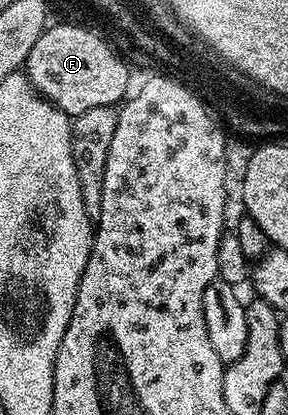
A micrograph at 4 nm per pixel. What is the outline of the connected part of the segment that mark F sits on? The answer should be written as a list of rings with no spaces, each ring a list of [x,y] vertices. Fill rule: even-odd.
[[[53,23],[46,27],[26,63],[26,75],[33,88],[69,118],[86,114],[94,106],[119,105],[130,92],[128,69],[129,65],[107,39],[80,24]]]

